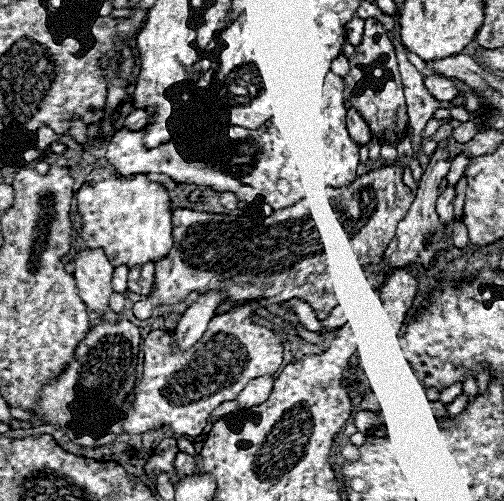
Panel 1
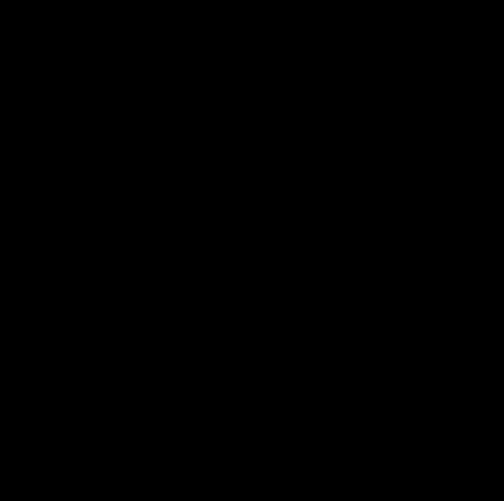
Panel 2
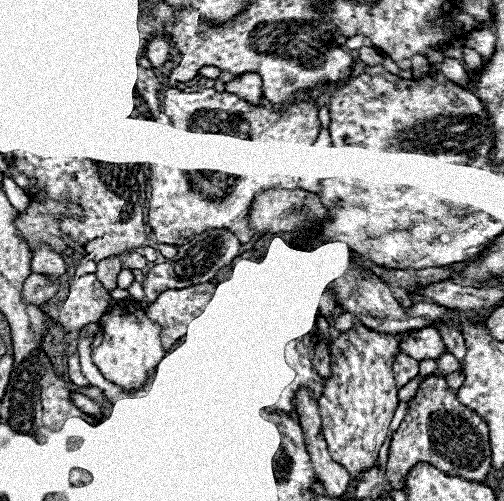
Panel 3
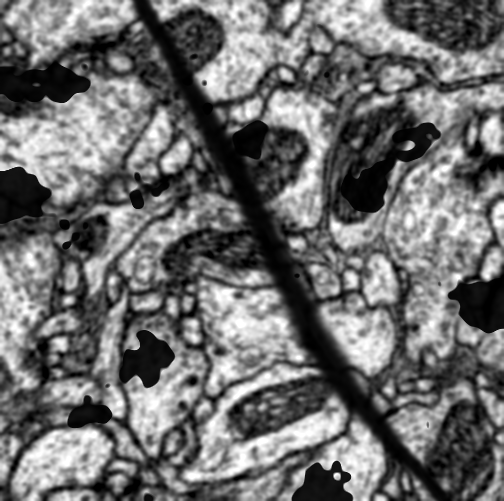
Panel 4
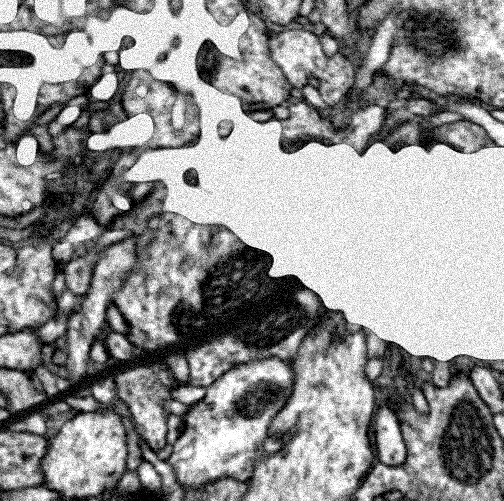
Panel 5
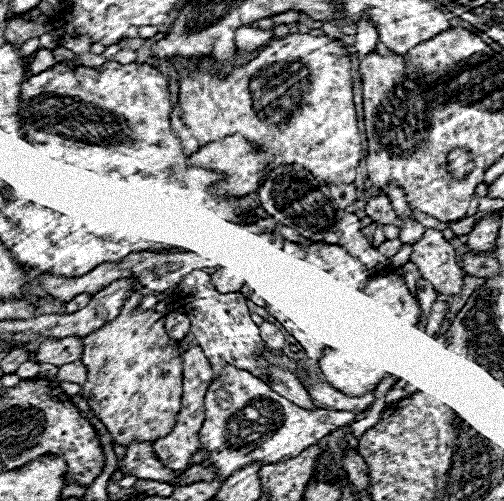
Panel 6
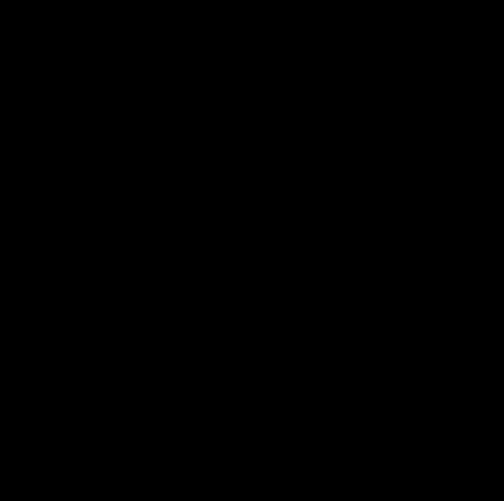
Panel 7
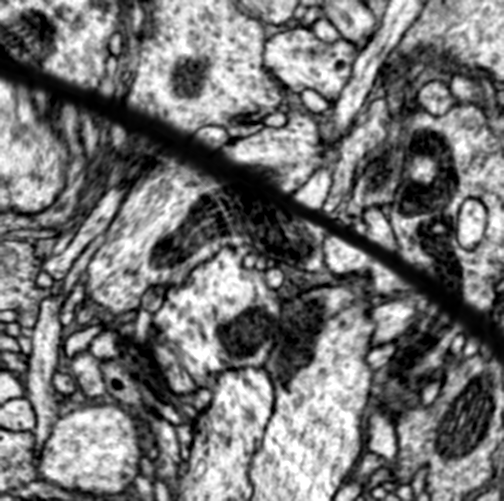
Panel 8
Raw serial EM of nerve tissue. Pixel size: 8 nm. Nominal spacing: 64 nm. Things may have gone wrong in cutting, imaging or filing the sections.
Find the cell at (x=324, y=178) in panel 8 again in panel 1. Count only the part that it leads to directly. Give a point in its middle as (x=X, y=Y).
(x=194, y=320)

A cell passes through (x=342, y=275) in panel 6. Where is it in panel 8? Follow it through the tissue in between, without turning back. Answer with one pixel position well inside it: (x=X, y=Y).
(x=196, y=190)

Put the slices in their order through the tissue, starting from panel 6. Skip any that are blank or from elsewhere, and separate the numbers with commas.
6, 3, 4, 1, 5, 8

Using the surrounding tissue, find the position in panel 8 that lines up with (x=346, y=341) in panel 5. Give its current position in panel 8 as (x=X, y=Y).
(x=333, y=345)

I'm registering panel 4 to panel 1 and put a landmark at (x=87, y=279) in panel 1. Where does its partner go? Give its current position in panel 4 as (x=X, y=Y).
(x=381, y=271)

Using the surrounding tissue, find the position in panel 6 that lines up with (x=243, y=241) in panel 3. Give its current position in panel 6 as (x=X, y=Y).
(x=258, y=196)

